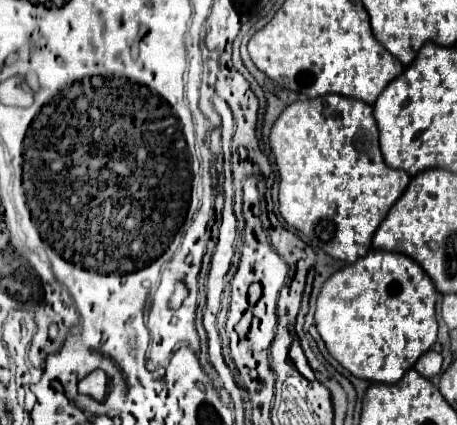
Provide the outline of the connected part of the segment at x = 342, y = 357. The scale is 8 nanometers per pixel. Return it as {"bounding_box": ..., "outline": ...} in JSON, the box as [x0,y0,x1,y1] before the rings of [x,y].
{"bounding_box":[315,250,437,384],"outline":[[[371,250],[367,256],[359,258],[355,264],[345,266],[329,276],[317,296],[315,308],[315,326],[321,334],[329,354],[353,376],[395,384],[421,354],[431,350],[437,338],[437,320],[435,320],[435,296],[437,290],[425,270],[405,254]]]}

